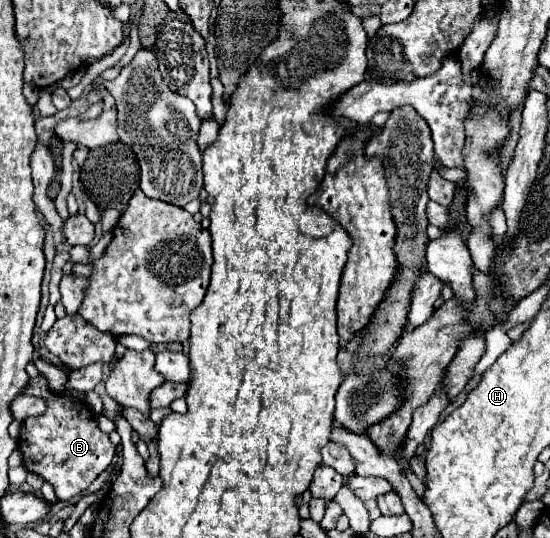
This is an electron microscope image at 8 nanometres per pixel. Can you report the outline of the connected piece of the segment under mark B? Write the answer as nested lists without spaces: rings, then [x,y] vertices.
[[[44,377],[28,379],[24,395],[36,395],[46,399],[46,411],[40,417],[30,417],[22,423],[18,447],[22,453],[24,467],[48,481],[60,501],[80,495],[104,469],[110,467],[116,447],[109,436],[102,433],[98,423],[84,401],[76,401],[68,395],[58,395],[48,387]]]

